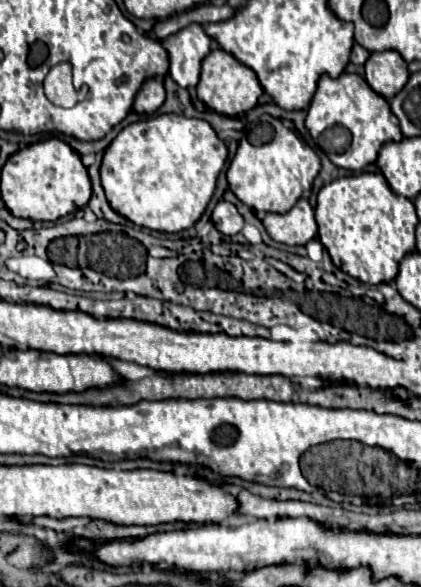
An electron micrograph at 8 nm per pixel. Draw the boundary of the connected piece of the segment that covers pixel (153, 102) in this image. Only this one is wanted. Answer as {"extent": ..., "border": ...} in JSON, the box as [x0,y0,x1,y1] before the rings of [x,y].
{"extent":[134,78,166,114],"border":[[[148,78],[142,86],[140,86],[140,92],[136,94],[134,98],[134,110],[136,112],[146,112],[146,114],[152,114],[154,110],[158,110],[164,102],[166,94],[164,94],[164,86],[162,86],[162,80],[158,78]]]}

